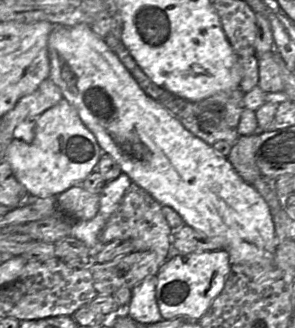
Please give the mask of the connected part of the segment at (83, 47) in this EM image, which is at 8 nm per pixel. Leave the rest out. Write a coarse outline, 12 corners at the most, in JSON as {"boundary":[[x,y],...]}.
{"boundary":[[91,25],[48,79],[132,182],[228,252],[273,259],[267,202],[146,95]]}

